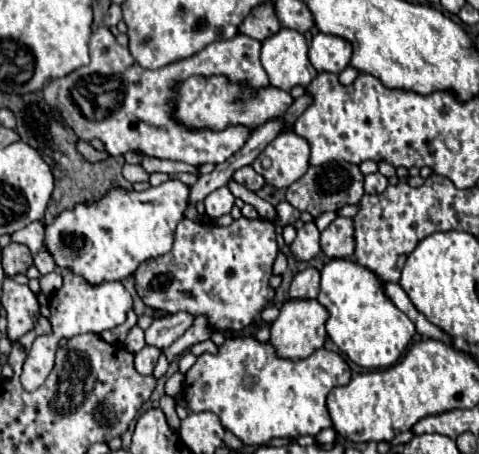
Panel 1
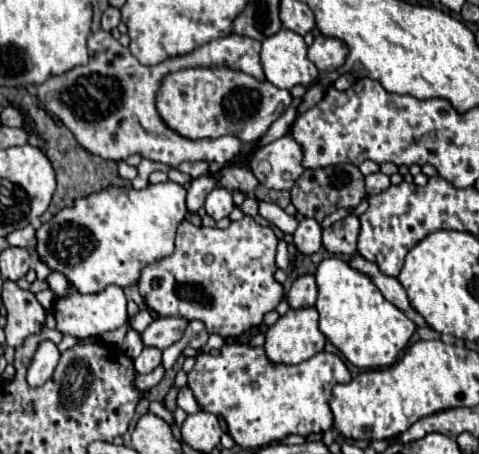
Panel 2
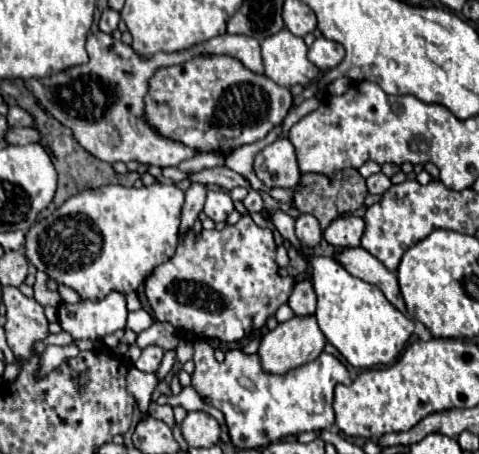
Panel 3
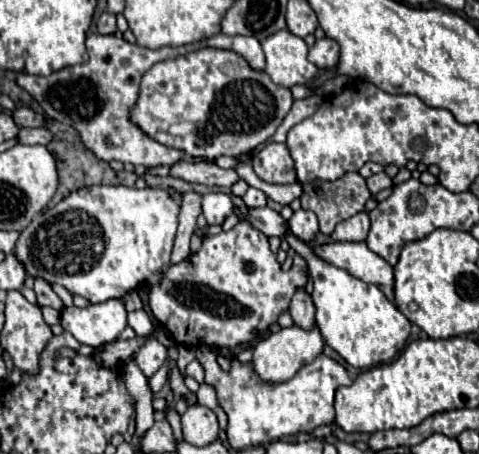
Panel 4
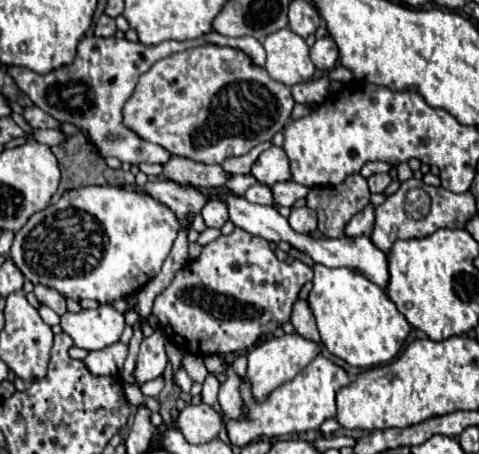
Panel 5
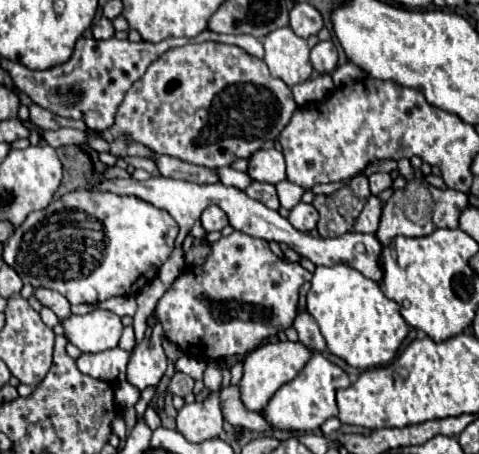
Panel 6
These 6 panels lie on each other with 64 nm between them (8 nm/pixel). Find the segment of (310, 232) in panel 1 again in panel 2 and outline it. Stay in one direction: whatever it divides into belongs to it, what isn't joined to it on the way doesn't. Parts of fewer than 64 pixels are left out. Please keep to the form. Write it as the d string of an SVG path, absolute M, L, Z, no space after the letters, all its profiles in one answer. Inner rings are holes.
M312 218L300 220L300 224L294 232L294 244L302 254L318 252L318 248L322 246L322 228L320 228L320 224Z

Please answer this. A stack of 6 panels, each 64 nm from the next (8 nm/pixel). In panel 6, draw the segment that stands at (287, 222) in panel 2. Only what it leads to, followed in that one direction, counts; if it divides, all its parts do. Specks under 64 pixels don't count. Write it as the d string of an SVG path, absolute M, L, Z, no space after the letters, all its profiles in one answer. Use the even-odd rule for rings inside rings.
M346 264L316 268L306 310L320 326L328 350L362 370L390 364L408 334L408 324L400 316L398 304L386 298L374 280Z

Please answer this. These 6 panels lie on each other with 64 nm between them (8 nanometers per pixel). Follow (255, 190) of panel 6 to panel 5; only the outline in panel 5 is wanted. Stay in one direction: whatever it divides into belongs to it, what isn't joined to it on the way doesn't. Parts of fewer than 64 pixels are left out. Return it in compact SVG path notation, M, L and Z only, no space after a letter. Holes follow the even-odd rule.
M256 182L254 186L248 188L248 192L246 192L244 196L246 196L246 200L256 202L256 204L276 206L276 202L274 202L274 194L272 194L272 190L270 190L266 184L258 184L258 182Z

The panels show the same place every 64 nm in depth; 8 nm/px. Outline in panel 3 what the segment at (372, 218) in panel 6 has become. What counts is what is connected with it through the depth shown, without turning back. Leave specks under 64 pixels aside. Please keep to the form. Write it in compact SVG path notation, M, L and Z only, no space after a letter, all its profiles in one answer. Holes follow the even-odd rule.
M346 216L334 220L326 232L324 238L334 248L348 248L348 246L360 246L360 236L364 234L364 218L360 216Z

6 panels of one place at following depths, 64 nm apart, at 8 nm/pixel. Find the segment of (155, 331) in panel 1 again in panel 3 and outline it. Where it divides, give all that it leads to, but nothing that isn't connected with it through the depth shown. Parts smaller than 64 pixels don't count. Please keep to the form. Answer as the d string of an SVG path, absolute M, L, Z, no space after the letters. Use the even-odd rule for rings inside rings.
M154 322L148 330L138 334L136 346L146 348L148 344L156 344L156 346L162 346L164 350L176 350L180 340L182 340L182 334L176 332L174 326L166 322Z

